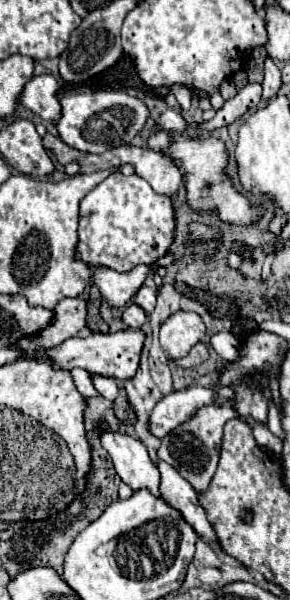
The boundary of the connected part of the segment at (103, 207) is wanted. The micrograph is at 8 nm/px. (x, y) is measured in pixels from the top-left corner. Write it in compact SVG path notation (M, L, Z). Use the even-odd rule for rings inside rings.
M113 173L103 183L99 183L93 191L85 195L81 201L81 217L79 217L79 245L77 257L89 267L111 267L115 271L131 271L133 267L145 263L153 263L163 257L173 243L173 209L171 199L167 195L159 195L151 189L151 185L139 175L121 175Z

